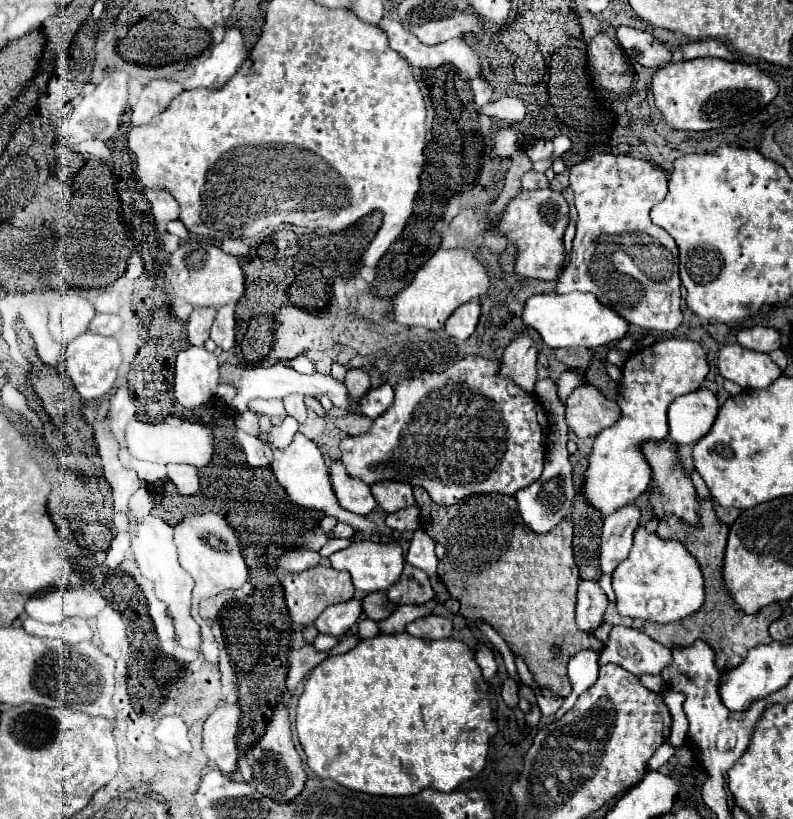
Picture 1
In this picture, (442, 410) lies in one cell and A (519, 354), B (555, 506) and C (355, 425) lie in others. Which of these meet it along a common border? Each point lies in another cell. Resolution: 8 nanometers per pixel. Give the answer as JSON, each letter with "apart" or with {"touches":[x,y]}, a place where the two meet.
{"A":{"touches":[512,380]},"B":{"touches":[540,473]},"C":{"touches":[364,433]}}

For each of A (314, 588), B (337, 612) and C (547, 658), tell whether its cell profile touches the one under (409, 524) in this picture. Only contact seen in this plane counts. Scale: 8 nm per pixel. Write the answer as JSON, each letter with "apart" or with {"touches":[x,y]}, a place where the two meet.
{"A":"apart","B":"apart","C":{"touches":[420,513]}}

